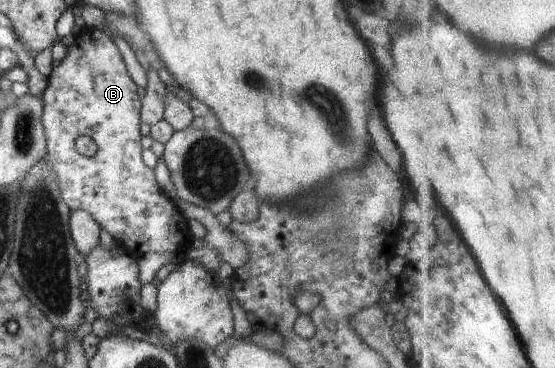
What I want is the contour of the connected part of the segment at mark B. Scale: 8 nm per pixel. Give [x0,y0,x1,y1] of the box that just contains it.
[41,28,194,259]

